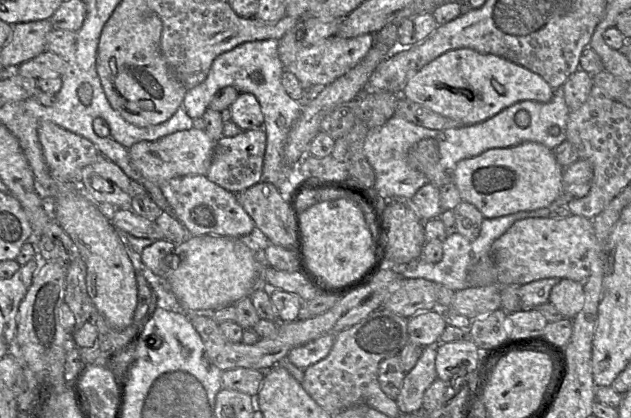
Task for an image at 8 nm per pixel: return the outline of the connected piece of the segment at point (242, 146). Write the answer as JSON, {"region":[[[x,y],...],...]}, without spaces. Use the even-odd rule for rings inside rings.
{"region":[[[263,128],[242,131],[234,137],[222,136],[214,147],[214,154],[206,177],[216,185],[232,193],[239,193],[261,182],[266,132]]]}

